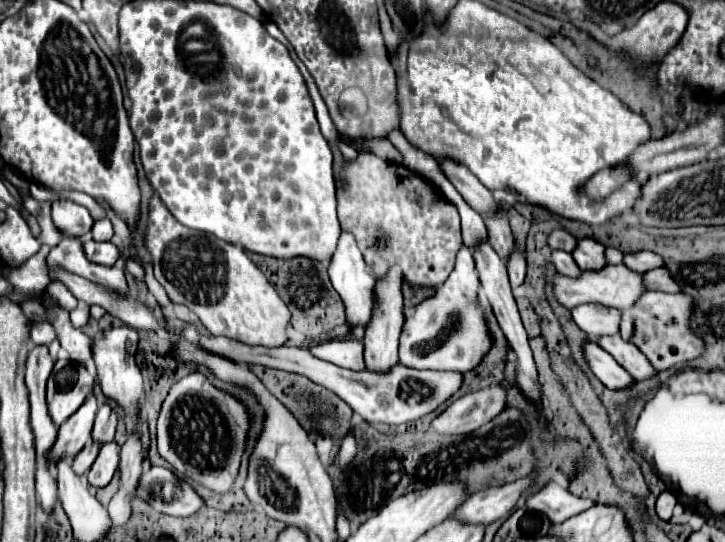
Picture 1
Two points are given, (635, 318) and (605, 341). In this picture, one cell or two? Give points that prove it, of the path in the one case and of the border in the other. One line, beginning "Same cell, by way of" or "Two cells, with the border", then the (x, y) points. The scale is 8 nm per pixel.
Two cells, with the border (620, 333), (623, 341), (635, 344), (640, 349), (640, 352), (659, 371)

